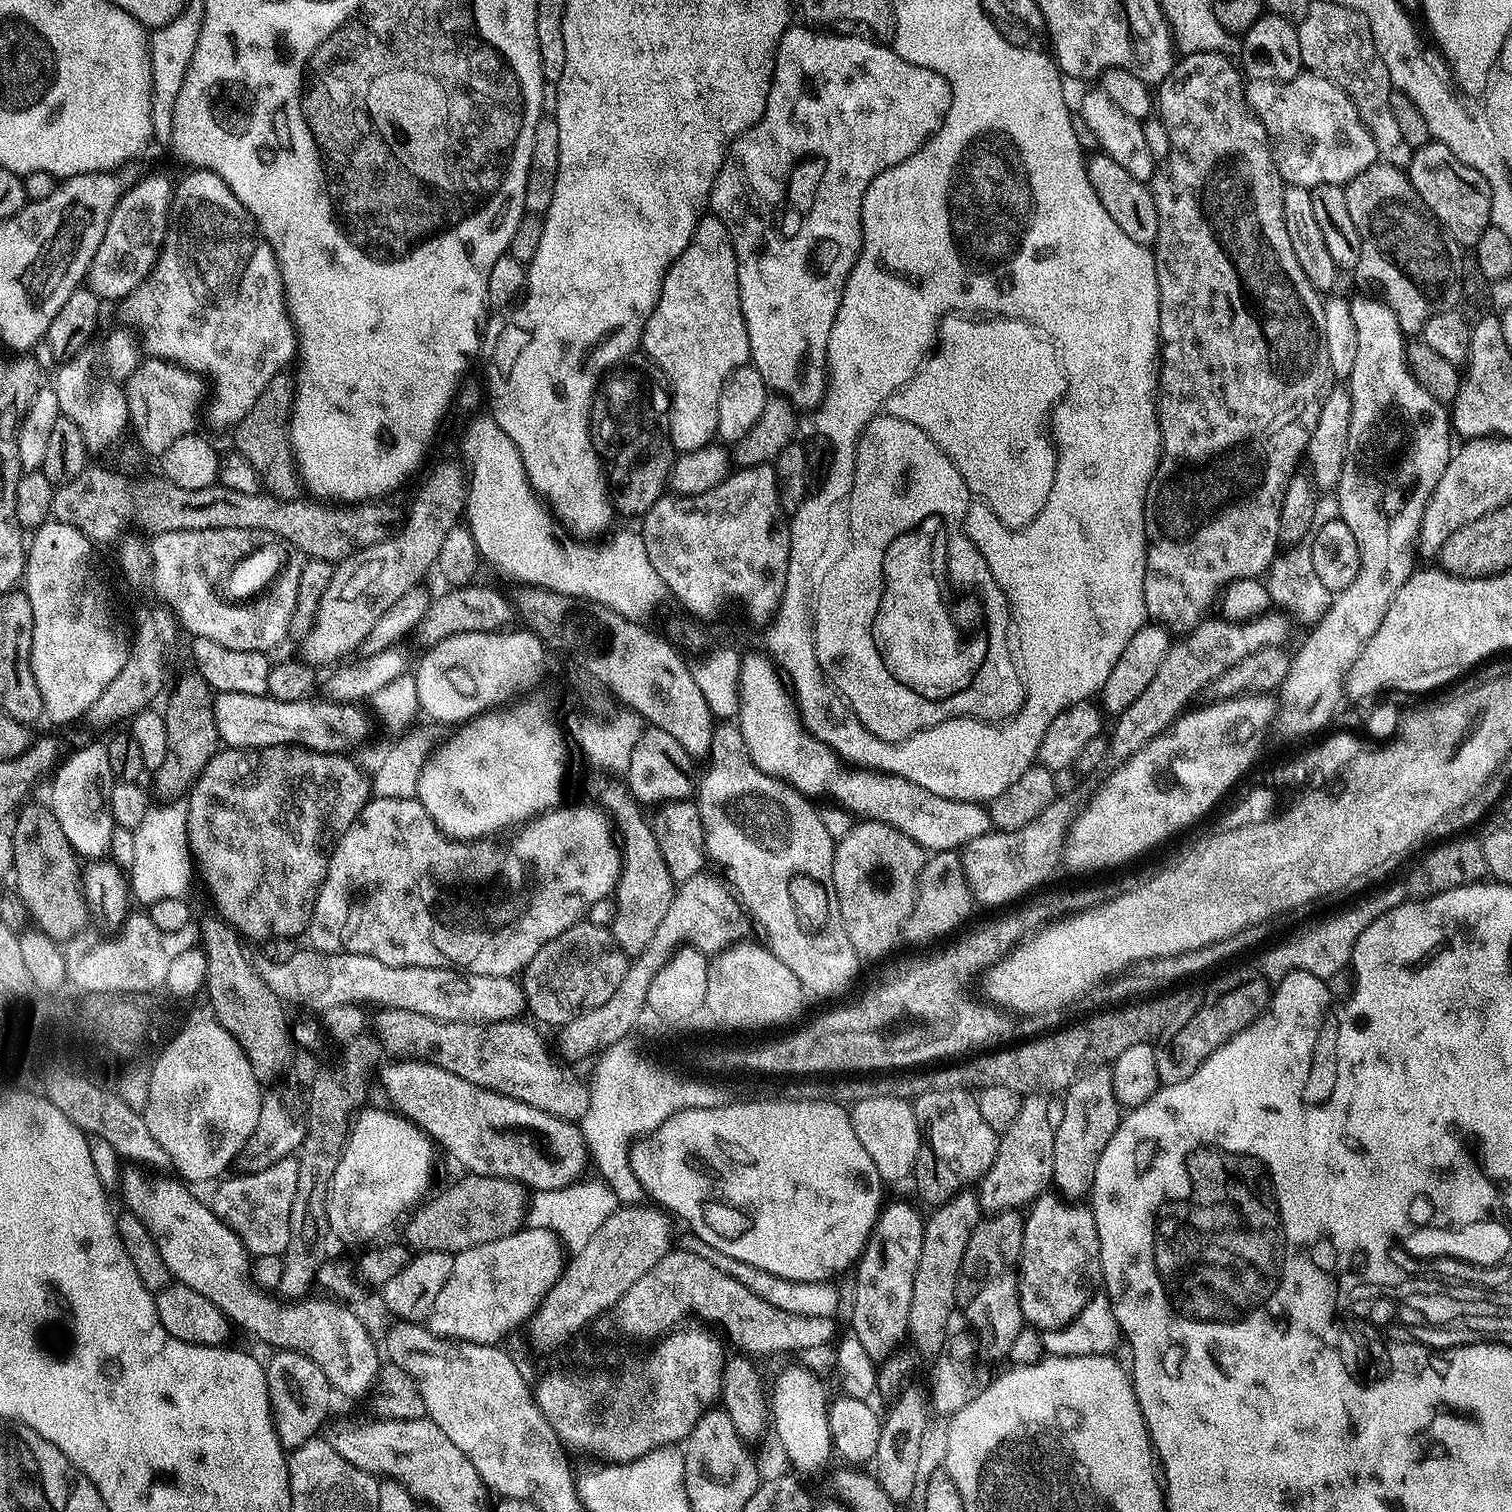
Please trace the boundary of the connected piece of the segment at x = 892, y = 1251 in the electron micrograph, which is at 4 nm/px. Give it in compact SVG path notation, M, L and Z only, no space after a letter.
M890 1204L883 1207L880 1217L872 1227L864 1253L854 1265L856 1290L851 1293L853 1300L851 1331L862 1342L866 1354L875 1362L881 1362L901 1347L900 1339L905 1339L910 1318L910 1298L914 1294L914 1270L918 1270L918 1257L922 1254L925 1217L908 1204Z

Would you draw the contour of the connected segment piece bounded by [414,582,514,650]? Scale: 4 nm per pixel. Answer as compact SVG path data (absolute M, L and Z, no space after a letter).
M481 582L464 585L463 588L449 587L448 592L437 595L426 614L418 622L414 638L421 644L421 649L433 648L442 638L450 638L454 634L467 632L498 632L505 627L508 619L513 619L514 611L509 599L494 588L487 588Z

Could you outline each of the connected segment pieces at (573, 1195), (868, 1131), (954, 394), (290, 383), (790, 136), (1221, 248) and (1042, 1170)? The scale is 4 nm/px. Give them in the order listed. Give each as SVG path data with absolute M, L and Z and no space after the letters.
M596 1178L593 1180L580 1180L569 1187L554 1191L536 1192L529 1201L527 1225L531 1228L548 1228L555 1232L569 1251L586 1246L595 1230L620 1206L617 1196L608 1184Z
M866 1098L851 1105L850 1115L854 1134L862 1142L866 1154L874 1162L881 1181L904 1180L913 1175L920 1149L920 1124L916 1121L916 1109L909 1101L898 1098Z
M964 308L941 320L938 329L938 343L934 351L901 388L894 390L894 394L890 394L890 398L884 403L883 411L894 418L902 418L902 422L911 422L912 425L918 426L918 430L922 430L922 434L931 438L948 456L949 461L954 462L958 474L962 474L966 482L969 493L979 498L995 514L1000 523L1012 524L1018 529L1032 524L1038 518L1042 506L1046 506L1046 498L1050 498L1050 486L1054 486L1054 474L1056 473L1056 449L1053 441L1046 435L1044 423L1047 420L1049 423L1050 413L1063 400L1067 390L1068 378L1064 374L1064 368L1060 364L1060 357L1055 347L1031 324L1027 324L1024 320L1015 320L1012 316L1008 316L1008 312L992 312L992 308Z
M287 371L279 372L268 383L266 390L258 394L258 402L250 406L250 414L246 414L246 418L242 418L242 422L234 429L235 451L240 452L242 458L250 462L250 466L254 466L254 470L260 475L263 491L284 500L297 499L302 492L290 439L292 399L295 396L296 385L293 377Z
M789 26L782 34L780 45L776 51L776 65L774 66L774 74L772 75L772 85L770 86L770 94L766 98L766 110L762 114L762 118L752 128L747 128L742 135L736 137L726 149L724 157L724 165L720 168L720 173L716 176L716 181L712 187L712 195L710 197L711 215L719 216L722 223L726 226L726 230L732 239L734 246L734 254L736 255L736 265L738 266L738 290L740 291L740 302L744 306L744 321L746 322L746 334L748 341L752 343L752 355L750 357L751 367L760 369L764 383L768 385L773 393L783 394L787 399L791 400L797 409L809 408L809 410L817 407L818 401L823 396L826 387L826 345L830 338L830 326L834 314L838 314L838 306L840 305L840 294L848 281L848 272L854 270L856 265L856 257L858 250L864 244L864 227L862 226L862 202L864 201L864 192L870 186L873 176L882 174L888 168L893 168L898 160L910 158L912 152L917 152L921 144L924 144L929 136L935 134L936 130L942 126L944 121L944 113L950 110L952 105L952 91L947 82L942 78L942 74L937 72L928 72L926 66L914 66L910 62L906 62L906 58L897 56L891 47L881 46L875 39L865 38L863 36L845 36L843 34L829 34L824 30L817 30L812 26L803 26L804 28L796 28L797 26Z
M1220 50L1189 52L1180 58L1184 60L1177 59L1173 63L1170 74L1166 74L1166 78L1158 85L1158 119L1164 124L1170 138L1168 157L1157 167L1150 181L1154 206L1158 210L1154 255L1160 295L1158 415L1162 447L1160 464L1152 475L1144 499L1144 525L1148 539L1144 597L1149 617L1172 634L1187 634L1198 627L1201 620L1211 613L1208 611L1211 608L1213 611L1222 590L1235 580L1260 578L1269 571L1278 555L1278 526L1286 486L1297 471L1296 463L1299 460L1301 463L1307 453L1310 434L1314 434L1314 426L1318 426L1318 414L1334 387L1330 354L1326 354L1324 337L1324 300L1306 274L1302 274L1302 266L1298 266L1298 258L1294 258L1294 246L1290 246L1290 234L1286 234L1286 222L1282 214L1282 194L1286 185L1278 174L1276 163L1272 161L1268 135L1244 99L1246 84L1241 69L1224 56L1227 55Z
M1044 1094L1025 1095L1020 1102L1018 1118L1010 1122L1006 1131L999 1133L994 1162L987 1174L978 1181L981 1213L1024 1210L1049 1191L1054 1170L1056 1129L1052 1128L1049 1115L1046 1114L1048 1099Z

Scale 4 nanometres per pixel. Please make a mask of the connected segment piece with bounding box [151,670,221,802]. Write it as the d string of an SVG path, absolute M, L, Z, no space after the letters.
M188 670L188 673L185 674L184 678L177 684L176 689L172 692L172 697L168 700L168 705L164 706L162 708L163 714L164 714L164 721L166 722L166 734L168 737L166 738L166 746L168 749L166 750L166 758L162 762L162 766L158 766L156 769L154 769L154 775L156 776L152 780L152 788L151 791L154 793L156 791L157 801L160 802L171 802L174 800L179 800L181 798L187 797L191 787L193 784L195 784L196 780L199 778L199 776L202 774L202 770L206 766L206 762L210 762L210 758L216 753L218 750L218 745L221 743L220 735L218 734L218 730L216 729L216 723L214 722L211 704L214 699L214 693L211 688L209 688L208 683L205 682L204 679L202 679L195 670Z

